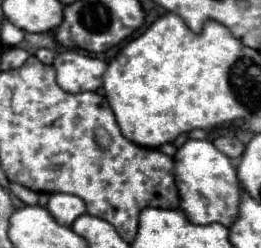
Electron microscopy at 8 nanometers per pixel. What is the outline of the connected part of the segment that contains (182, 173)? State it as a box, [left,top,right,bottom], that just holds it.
[174,139,244,227]

